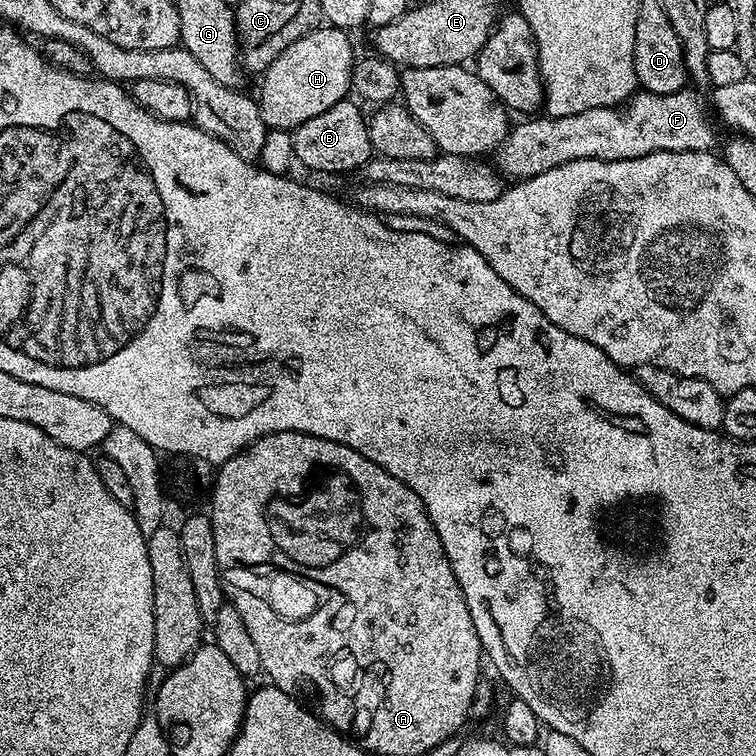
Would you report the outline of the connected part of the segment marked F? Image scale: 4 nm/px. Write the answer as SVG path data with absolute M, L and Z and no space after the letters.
M640 90L614 108L582 110L569 116L540 115L521 119L524 121L509 131L494 153L495 167L505 177L513 176L513 181L528 180L571 160L629 160L655 152L706 152L713 147L712 128L704 121L704 108L691 90L674 94Z

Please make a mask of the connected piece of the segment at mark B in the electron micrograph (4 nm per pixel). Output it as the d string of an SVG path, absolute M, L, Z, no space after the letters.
M352 98L339 100L330 110L322 110L315 118L306 118L292 132L294 154L297 161L305 164L312 172L352 172L363 169L364 163L371 160L374 153L366 112L352 101Z

